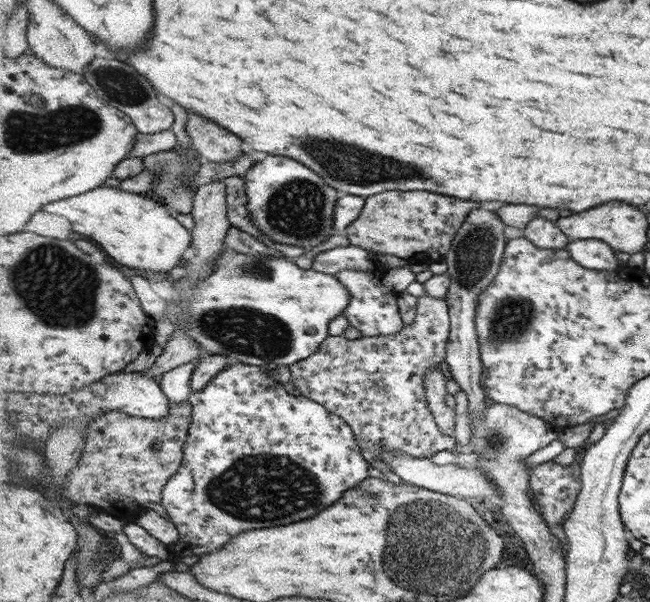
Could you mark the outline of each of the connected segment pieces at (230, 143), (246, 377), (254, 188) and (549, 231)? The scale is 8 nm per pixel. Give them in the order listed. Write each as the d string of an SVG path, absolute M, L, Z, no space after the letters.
M188 110L186 130L191 137L193 149L204 161L229 163L242 152L242 138L217 122Z
M238 363L229 366L222 374L219 374L213 382L202 392L195 393L191 397L194 408L194 417L189 434L189 443L185 449L185 458L179 473L170 480L163 492L163 506L167 510L167 516L176 524L181 532L181 539L172 546L174 552L180 552L181 556L202 556L208 552L222 550L232 538L236 538L246 530L256 528L272 528L282 524L292 524L304 518L310 518L322 510L328 509L330 504L340 500L344 492L360 485L368 476L369 457L358 447L357 438L353 429L340 416L326 410L319 402L304 396L290 396L280 384L276 384L260 366Z
M261 155L244 176L247 209L262 234L300 247L320 246L333 235L336 189L304 163L290 157Z
M536 215L523 229L524 237L541 248L565 248L570 243L570 238L561 227L544 217Z

